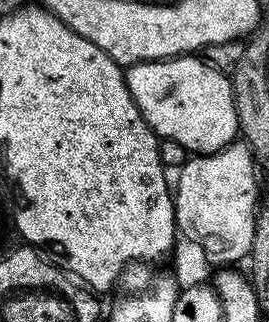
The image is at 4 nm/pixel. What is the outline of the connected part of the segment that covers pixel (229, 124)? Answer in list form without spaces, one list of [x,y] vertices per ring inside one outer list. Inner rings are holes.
[[[175,57],[172,59],[151,59],[144,63],[131,63],[125,68],[128,93],[140,109],[144,121],[162,139],[180,141],[187,152],[210,155],[235,142],[239,134],[234,84],[223,72],[212,69],[198,57]]]

